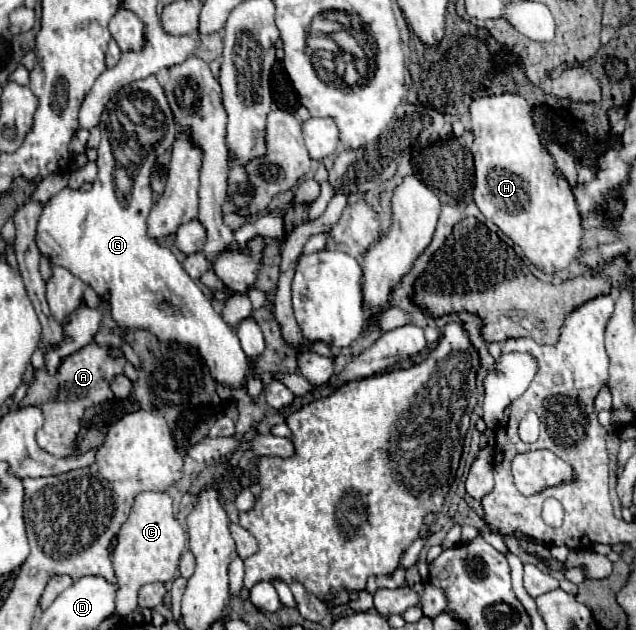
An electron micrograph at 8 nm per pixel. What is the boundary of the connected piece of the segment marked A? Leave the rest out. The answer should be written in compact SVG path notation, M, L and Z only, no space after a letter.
M92 342L82 350L78 350L76 354L68 356L54 376L50 376L46 368L34 372L32 386L22 402L30 402L44 412L46 422L36 434L36 440L42 450L58 458L64 458L70 454L72 450L70 446L74 444L76 434L80 432L80 420L84 416L84 410L90 406L114 400L114 392L110 384L114 376L124 374L124 364L126 364L124 354L114 356L110 346L98 346L96 342Z

